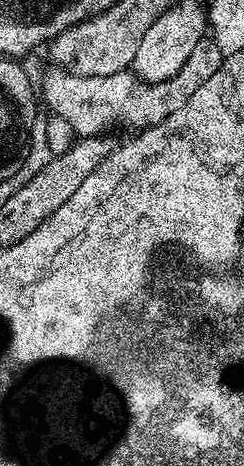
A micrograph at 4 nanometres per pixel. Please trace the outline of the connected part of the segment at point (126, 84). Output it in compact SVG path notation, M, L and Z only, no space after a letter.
M205 38L201 44L194 46L194 54L190 54L186 66L182 66L174 78L157 84L147 84L131 70L109 76L77 76L69 74L63 67L52 66L44 76L46 108L52 116L68 120L75 135L80 138L111 133L115 124L131 130L156 128L171 121L175 112L183 113L193 103L195 91L223 66L225 57L215 42Z

